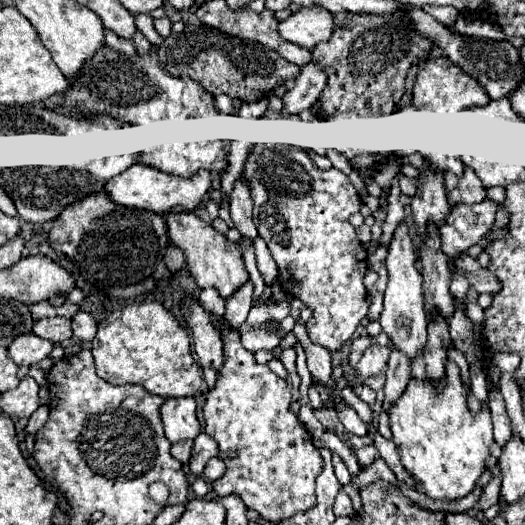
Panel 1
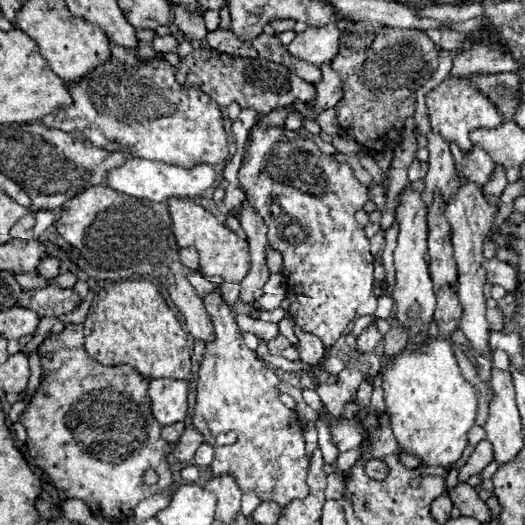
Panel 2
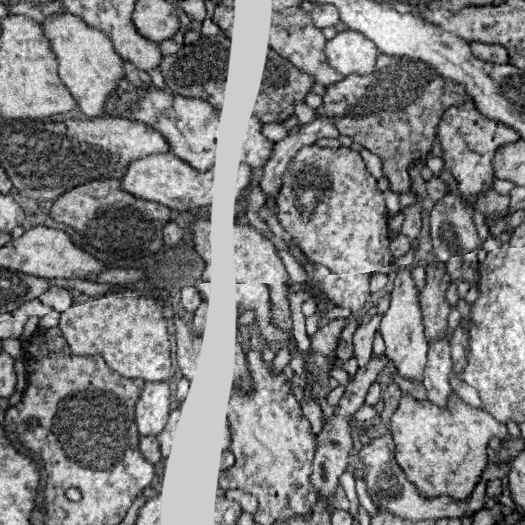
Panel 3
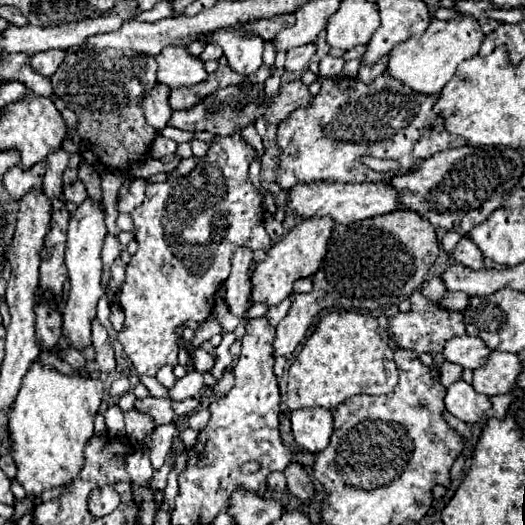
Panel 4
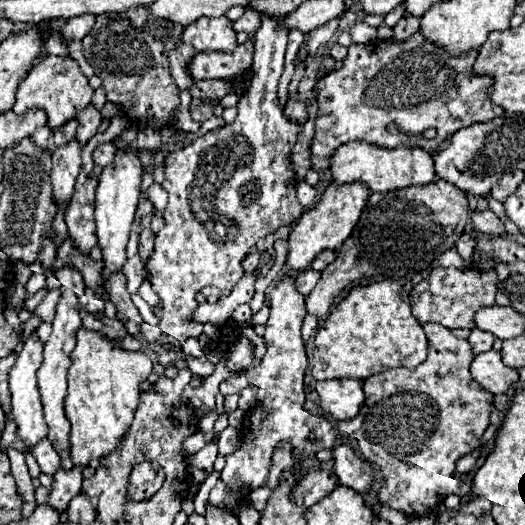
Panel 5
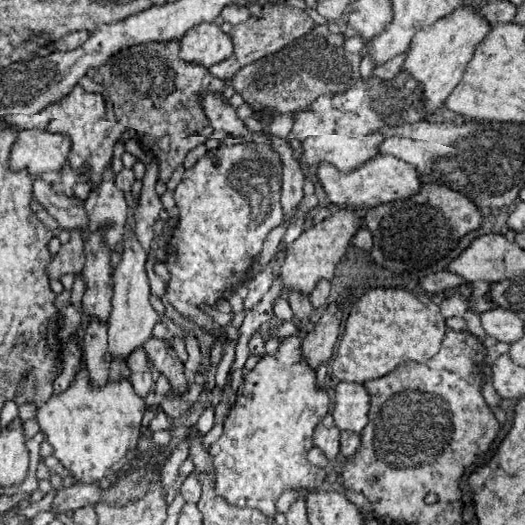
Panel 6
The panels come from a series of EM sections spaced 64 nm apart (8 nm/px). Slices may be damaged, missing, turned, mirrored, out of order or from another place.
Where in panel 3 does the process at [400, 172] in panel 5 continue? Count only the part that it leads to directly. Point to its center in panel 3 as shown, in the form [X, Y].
[163, 179]

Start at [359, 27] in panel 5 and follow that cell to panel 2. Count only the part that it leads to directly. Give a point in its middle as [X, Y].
[168, 43]

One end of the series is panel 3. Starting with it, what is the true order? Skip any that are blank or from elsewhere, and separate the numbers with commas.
3, 6, 1, 2, 4, 5

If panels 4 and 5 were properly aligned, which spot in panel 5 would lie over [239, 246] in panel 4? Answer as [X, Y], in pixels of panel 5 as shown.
[267, 215]

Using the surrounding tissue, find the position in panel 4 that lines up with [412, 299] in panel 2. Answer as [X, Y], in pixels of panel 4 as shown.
[83, 325]

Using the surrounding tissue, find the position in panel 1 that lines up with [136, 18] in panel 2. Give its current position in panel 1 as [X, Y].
[127, 0]

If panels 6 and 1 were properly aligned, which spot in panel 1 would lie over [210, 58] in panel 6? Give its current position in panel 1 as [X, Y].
[305, 42]

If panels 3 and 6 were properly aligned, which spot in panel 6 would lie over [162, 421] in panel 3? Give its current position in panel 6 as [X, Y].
[336, 420]

